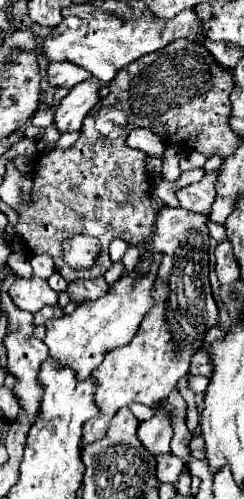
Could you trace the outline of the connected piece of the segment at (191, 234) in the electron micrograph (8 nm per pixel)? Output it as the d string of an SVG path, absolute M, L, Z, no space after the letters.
M162 205L158 209L156 223L154 223L154 237L152 237L152 243L148 243L144 249L142 259L146 259L146 261L140 263L142 265L140 271L146 273L150 267L152 255L162 253L162 261L158 265L156 279L154 279L152 293L150 293L154 297L154 305L152 305L148 317L140 323L134 339L124 347L106 351L102 363L92 371L92 379L96 379L94 401L96 401L100 413L98 413L98 419L94 419L90 423L90 429L84 427L84 437L82 437L84 445L98 441L100 437L106 435L108 423L112 421L114 413L120 407L134 403L134 401L154 407L156 403L166 399L166 395L176 387L178 379L188 373L190 359L200 349L204 335L208 333L210 327L218 325L218 307L212 297L210 281L208 281L208 247L210 247L210 231L208 231L206 213L194 213L194 211L188 211L182 207L168 207L168 205Z

